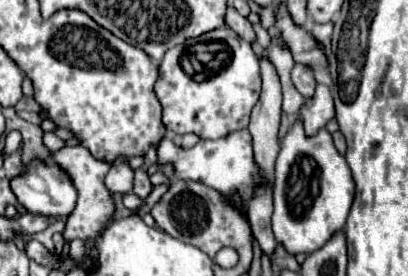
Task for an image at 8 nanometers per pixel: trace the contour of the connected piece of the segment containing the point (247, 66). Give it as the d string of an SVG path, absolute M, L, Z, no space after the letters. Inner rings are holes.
M219 27L201 37L187 39L167 51L159 63L155 95L163 107L161 121L167 131L177 135L195 133L201 139L219 139L227 131L245 129L253 105L259 99L261 75L259 59L251 43L229 27ZM201 55L213 55L209 61Z

